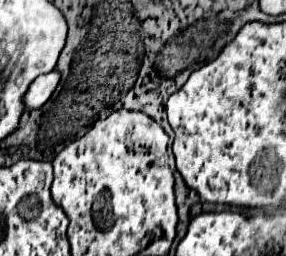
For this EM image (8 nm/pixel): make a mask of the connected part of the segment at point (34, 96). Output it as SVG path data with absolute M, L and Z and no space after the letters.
M53 70L49 74L43 74L39 78L35 78L29 86L29 90L23 94L23 106L25 108L41 108L53 94L55 86L59 82L59 72Z

